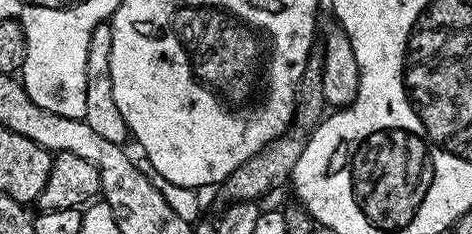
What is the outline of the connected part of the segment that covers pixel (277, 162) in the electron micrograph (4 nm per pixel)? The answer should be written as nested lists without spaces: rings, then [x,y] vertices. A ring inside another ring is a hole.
[[[312,54],[307,60],[305,74],[301,74],[299,83],[295,117],[292,118],[290,126],[283,131],[283,135],[278,136],[269,146],[261,149],[253,158],[241,162],[241,166],[237,166],[237,170],[233,170],[233,174],[229,174],[229,178],[225,178],[217,185],[217,192],[223,199],[224,205],[240,204],[242,200],[262,201],[262,196],[269,195],[274,188],[279,188],[282,184],[286,185],[290,181],[293,166],[297,166],[297,158],[301,158],[301,150],[305,150],[311,132],[325,115],[323,61],[324,57],[319,54]]]

